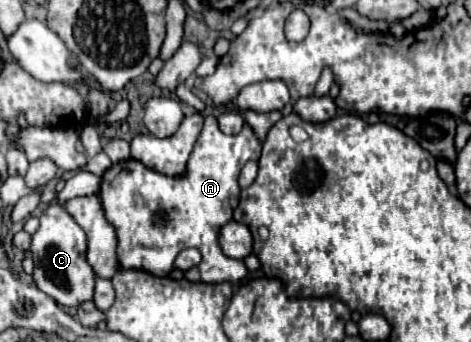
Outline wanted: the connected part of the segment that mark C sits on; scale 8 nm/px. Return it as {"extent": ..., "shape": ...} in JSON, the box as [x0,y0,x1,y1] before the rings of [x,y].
{"extent":[32,201,94,307],"shape":[[[52,201],[40,215],[40,229],[32,237],[34,283],[40,291],[50,295],[58,305],[76,307],[94,297],[94,271],[86,263],[86,235],[82,227],[68,215],[62,203]]]}

